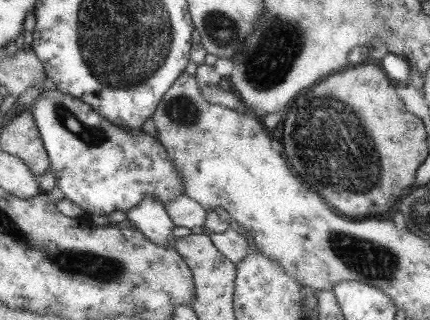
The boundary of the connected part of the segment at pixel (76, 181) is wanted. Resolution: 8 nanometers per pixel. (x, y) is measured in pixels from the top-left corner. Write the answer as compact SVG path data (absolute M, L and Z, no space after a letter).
M54 87L40 91L34 104L28 107L35 120L36 129L43 140L43 147L50 159L48 171L56 179L56 186L64 198L77 204L86 216L91 214L106 216L113 211L126 213L135 208L144 196L155 197L162 205L174 200L176 196L184 194L184 178L176 170L171 155L166 149L143 130L131 131L108 122L100 117L87 102L78 97L62 93Z

